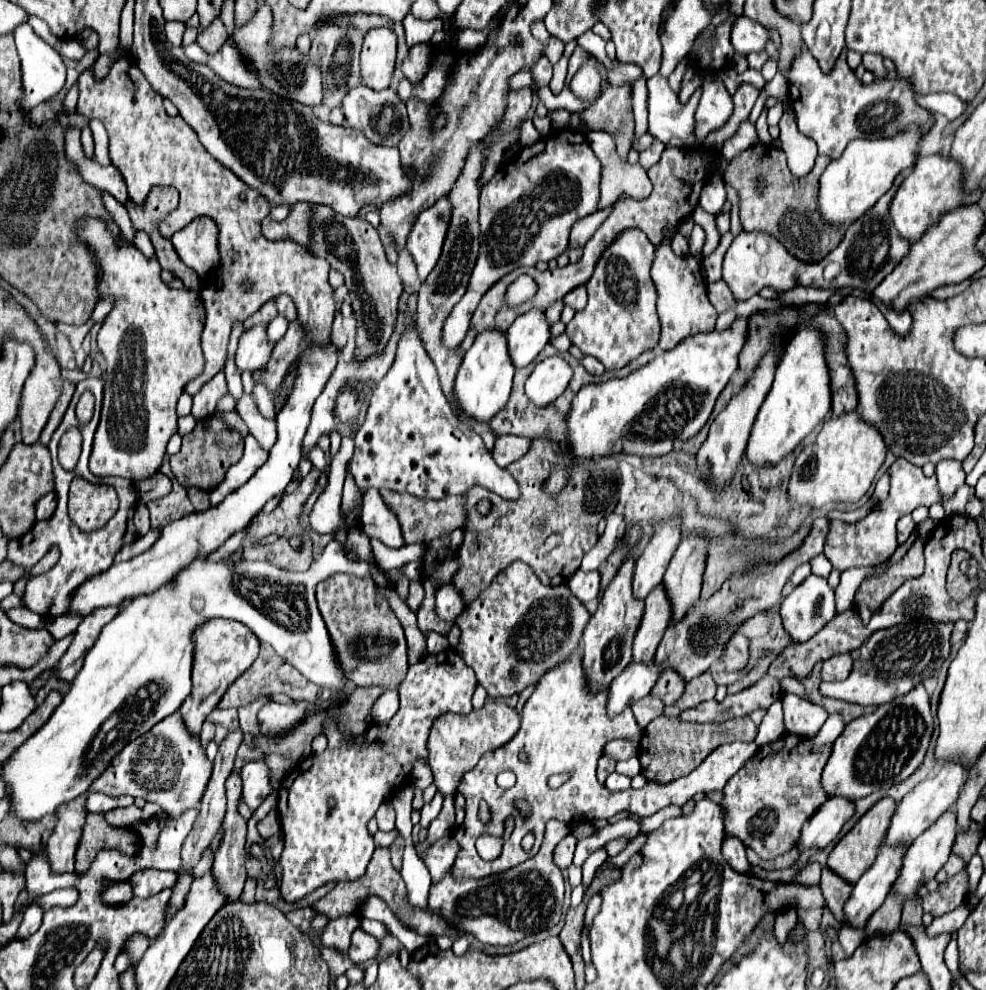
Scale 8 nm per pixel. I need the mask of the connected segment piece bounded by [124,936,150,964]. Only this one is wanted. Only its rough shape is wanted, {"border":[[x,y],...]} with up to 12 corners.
{"border":[[132,936],[126,952],[136,964],[150,946],[148,938]]}

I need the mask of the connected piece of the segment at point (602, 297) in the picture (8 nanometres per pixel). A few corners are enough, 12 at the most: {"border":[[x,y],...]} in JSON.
{"border":[[628,230],[566,334],[606,370],[660,340],[654,246]]}

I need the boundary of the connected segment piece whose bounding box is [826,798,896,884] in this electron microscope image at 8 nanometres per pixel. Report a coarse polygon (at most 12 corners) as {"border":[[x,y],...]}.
{"border":[[874,804],[830,852],[826,868],[856,884],[896,810]]}

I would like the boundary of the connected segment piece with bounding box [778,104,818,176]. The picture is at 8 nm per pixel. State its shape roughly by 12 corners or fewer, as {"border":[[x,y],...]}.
{"border":[[790,104],[784,106],[780,148],[790,172],[806,176],[818,156],[816,142],[798,132]]}

